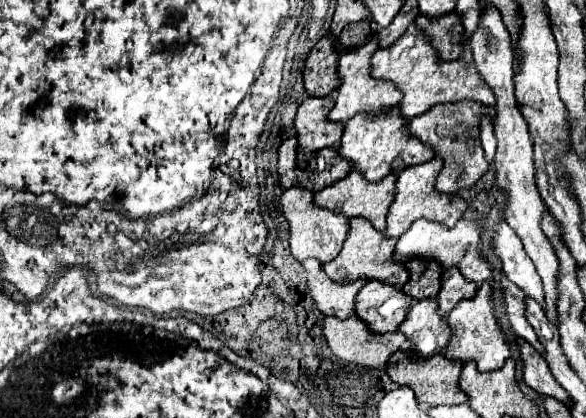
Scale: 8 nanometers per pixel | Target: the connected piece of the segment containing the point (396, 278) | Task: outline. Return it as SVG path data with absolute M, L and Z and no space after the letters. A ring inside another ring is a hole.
M354 217L350 219L350 231L348 237L344 241L342 251L338 253L338 257L326 265L322 265L322 271L336 283L352 283L360 277L366 279L378 279L384 285L404 285L408 281L408 273L402 267L398 267L398 263L390 263L392 253L394 253L394 239L382 239L382 233L378 233L370 221L362 219L362 217Z

